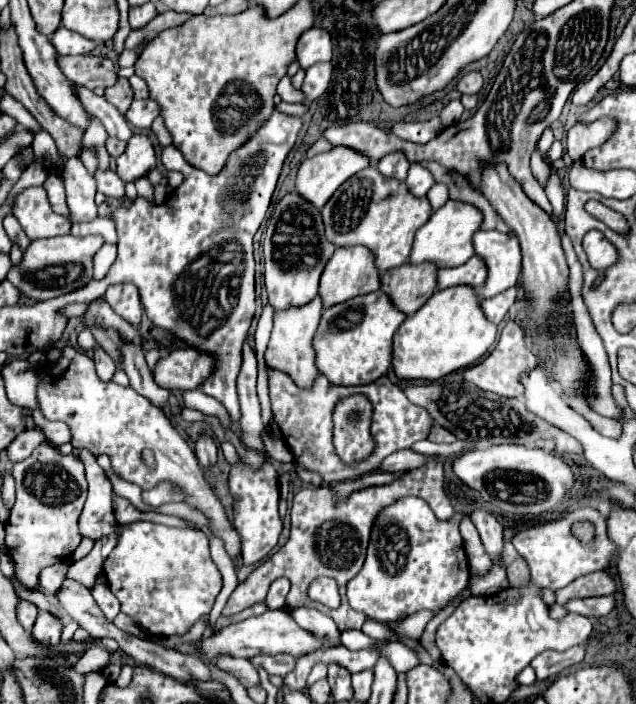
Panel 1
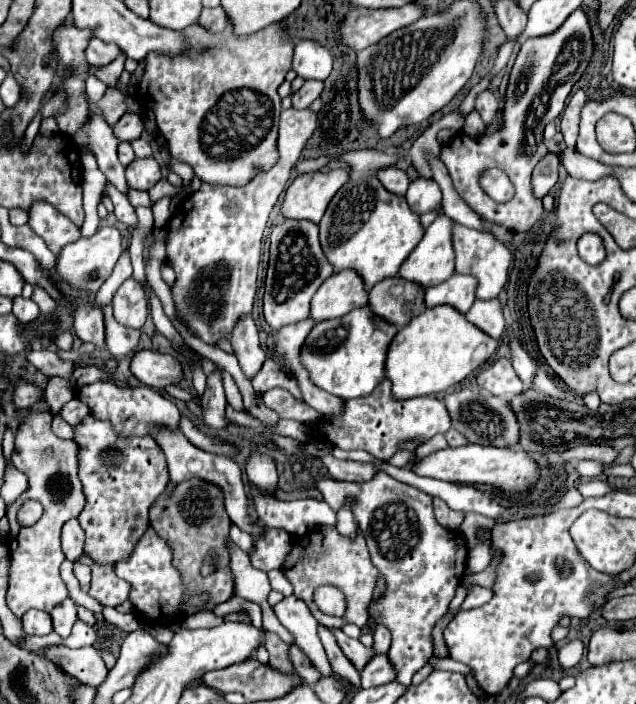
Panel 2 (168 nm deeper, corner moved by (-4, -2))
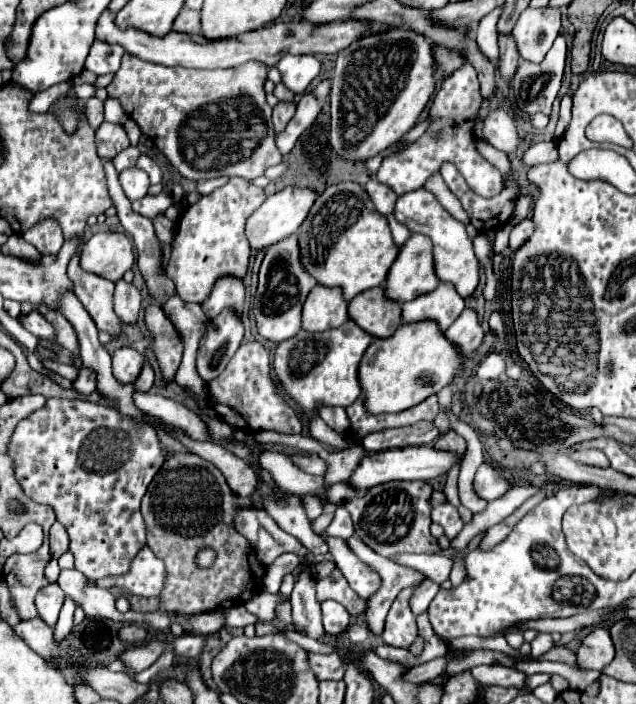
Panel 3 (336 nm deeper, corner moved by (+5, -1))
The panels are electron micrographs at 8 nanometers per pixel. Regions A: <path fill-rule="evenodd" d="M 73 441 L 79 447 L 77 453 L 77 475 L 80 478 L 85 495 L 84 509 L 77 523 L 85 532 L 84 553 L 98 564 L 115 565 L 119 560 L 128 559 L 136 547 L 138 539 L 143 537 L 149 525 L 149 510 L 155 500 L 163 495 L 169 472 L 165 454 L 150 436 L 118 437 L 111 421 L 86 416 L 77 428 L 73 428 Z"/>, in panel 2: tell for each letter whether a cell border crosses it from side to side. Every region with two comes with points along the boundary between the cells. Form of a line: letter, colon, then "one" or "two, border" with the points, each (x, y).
A: one

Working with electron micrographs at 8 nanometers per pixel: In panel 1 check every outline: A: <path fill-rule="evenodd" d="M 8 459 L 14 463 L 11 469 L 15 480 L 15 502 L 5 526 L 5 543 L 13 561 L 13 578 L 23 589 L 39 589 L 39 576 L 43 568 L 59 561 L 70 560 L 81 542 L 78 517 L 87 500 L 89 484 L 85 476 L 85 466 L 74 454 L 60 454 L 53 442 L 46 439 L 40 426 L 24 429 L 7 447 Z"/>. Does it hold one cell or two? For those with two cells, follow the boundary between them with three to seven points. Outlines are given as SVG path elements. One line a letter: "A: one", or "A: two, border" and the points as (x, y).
A: two, border (45, 439), (26, 457), (14, 463)

